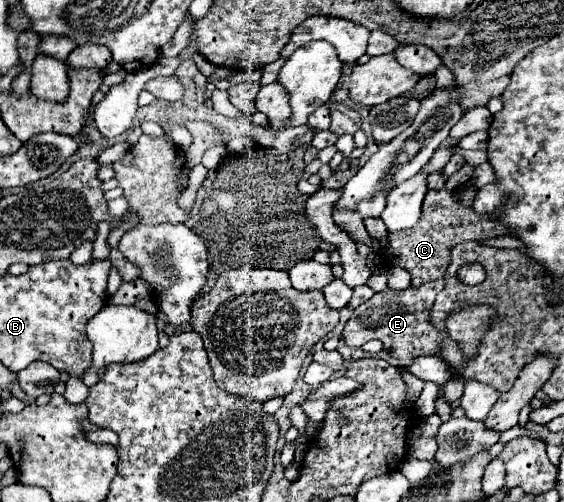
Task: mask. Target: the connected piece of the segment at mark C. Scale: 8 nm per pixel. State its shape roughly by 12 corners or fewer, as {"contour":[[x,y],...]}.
{"contour":[[428,192],[418,224],[388,234],[386,262],[414,286],[442,278],[460,240],[508,234],[462,208],[456,192]]}

